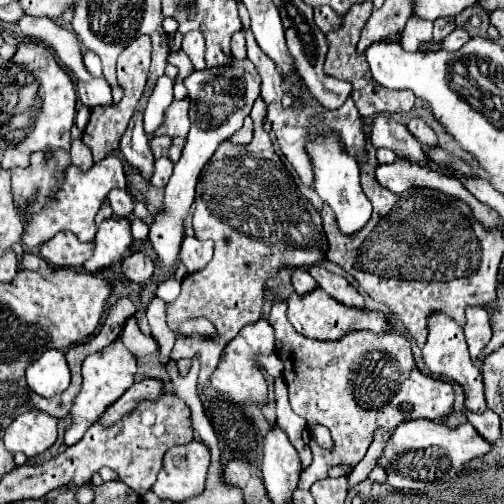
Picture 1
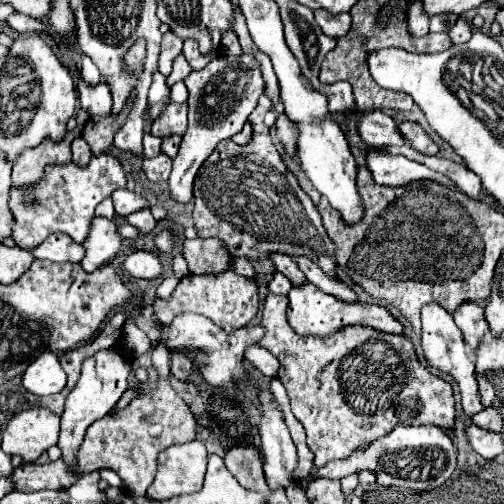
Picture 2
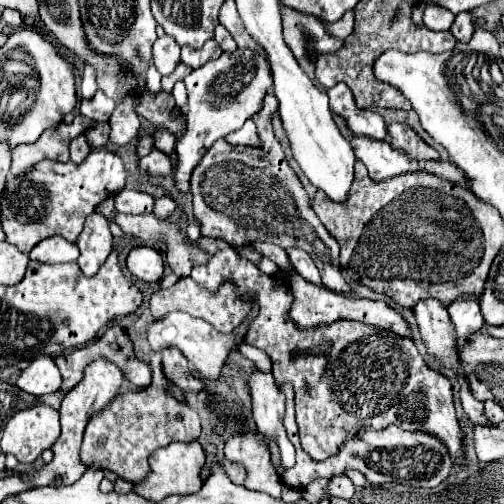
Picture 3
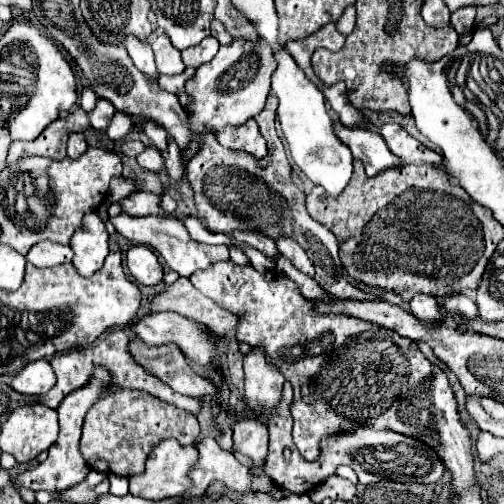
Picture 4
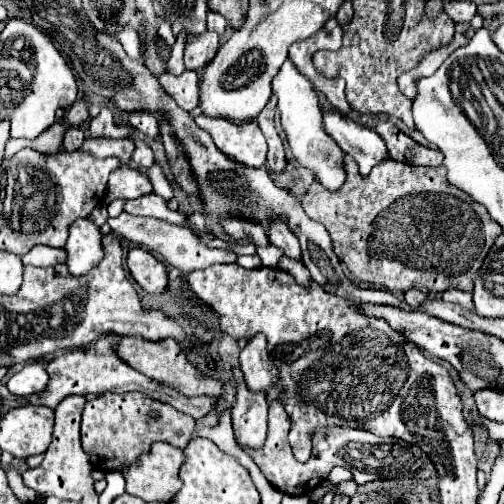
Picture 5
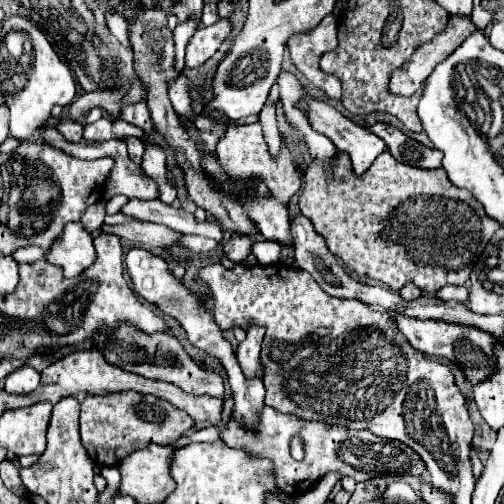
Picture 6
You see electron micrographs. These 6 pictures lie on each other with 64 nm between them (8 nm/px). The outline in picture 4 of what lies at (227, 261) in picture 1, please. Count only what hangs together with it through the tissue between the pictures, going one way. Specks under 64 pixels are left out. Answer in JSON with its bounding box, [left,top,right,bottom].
[150,96,374,336]

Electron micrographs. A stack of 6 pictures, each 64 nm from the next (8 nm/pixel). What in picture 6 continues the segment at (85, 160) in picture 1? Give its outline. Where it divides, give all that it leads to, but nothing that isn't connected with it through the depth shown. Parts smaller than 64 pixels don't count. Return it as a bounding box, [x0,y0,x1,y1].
[58,120,84,142]

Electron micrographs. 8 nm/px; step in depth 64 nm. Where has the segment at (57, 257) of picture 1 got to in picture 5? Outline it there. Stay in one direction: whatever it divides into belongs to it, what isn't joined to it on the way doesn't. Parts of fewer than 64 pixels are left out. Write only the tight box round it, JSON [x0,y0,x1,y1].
[22,244,66,266]

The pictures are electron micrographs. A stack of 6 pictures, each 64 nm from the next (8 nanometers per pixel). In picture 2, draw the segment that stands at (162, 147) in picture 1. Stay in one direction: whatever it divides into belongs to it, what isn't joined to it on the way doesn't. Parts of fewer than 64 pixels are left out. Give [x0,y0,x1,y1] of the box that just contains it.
[144,134,162,156]

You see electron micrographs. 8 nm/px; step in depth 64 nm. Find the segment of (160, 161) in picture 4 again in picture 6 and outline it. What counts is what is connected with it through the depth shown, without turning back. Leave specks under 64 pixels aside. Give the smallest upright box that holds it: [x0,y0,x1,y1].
[126,138,146,164]

